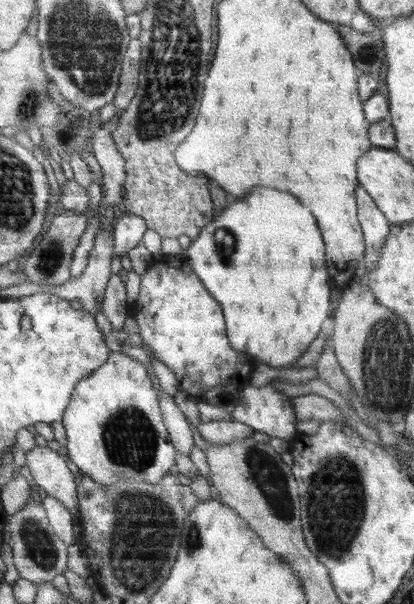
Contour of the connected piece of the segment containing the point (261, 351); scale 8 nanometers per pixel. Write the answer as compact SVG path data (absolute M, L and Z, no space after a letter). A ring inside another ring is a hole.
M254 187L240 201L218 210L216 217L181 255L188 259L198 279L222 307L228 341L236 351L252 356L258 363L285 369L294 365L321 332L321 324L330 312L332 289L326 272L323 239L314 217L292 195Z

